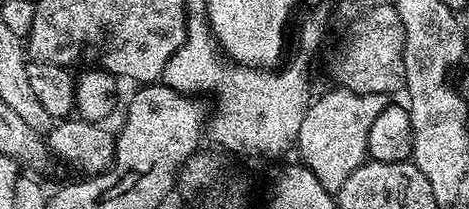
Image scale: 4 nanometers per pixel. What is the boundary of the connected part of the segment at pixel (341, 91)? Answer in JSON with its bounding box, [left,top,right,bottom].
[296,87,388,193]

